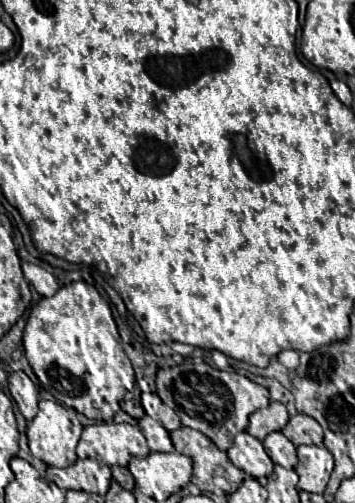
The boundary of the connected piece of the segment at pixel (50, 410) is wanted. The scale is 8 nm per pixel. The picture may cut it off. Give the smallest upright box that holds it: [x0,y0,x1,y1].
[27,400,83,468]

